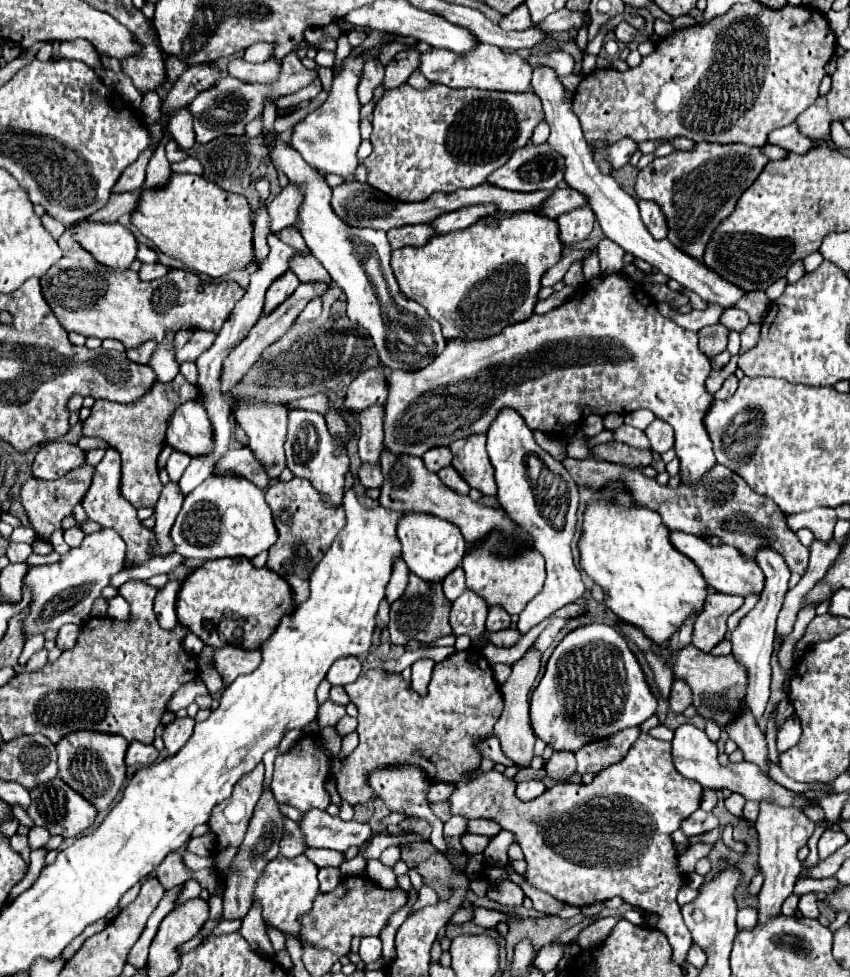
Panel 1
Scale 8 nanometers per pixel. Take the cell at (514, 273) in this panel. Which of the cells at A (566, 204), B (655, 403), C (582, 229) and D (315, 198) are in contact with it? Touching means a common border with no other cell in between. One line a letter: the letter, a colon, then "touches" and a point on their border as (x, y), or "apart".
A: touches (543, 215)
B: touches (493, 335)
C: touches (558, 232)
D: touches (415, 300)

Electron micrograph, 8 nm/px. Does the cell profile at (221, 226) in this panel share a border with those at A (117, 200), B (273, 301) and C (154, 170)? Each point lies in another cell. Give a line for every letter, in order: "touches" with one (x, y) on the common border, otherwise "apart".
A: touches (138, 202)
B: apart
C: touches (161, 187)

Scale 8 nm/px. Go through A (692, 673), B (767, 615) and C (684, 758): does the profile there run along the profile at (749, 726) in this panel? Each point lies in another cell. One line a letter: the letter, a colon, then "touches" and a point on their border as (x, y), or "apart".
A: touches (735, 719)
B: touches (751, 712)
C: touches (756, 765)

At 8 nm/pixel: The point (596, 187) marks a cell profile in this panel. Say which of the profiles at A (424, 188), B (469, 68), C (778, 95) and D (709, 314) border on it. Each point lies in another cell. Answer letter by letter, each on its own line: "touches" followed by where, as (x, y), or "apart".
A: touches (541, 103)
B: touches (531, 76)
C: touches (580, 126)
D: touches (717, 304)

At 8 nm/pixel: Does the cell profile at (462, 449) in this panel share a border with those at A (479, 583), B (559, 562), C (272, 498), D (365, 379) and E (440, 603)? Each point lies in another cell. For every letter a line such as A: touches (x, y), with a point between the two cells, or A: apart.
A: apart
B: touches (491, 464)
C: apart
D: apart
E: apart

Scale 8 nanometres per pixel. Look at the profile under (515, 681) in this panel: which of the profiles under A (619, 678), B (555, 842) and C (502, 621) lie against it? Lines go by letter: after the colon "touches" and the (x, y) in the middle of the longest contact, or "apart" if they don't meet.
A: touches (529, 716)
B: touches (501, 711)
C: apart

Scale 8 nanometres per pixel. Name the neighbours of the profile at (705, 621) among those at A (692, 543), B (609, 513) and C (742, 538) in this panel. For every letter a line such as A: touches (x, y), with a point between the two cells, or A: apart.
A: touches (730, 594)
B: touches (703, 606)
C: apart

